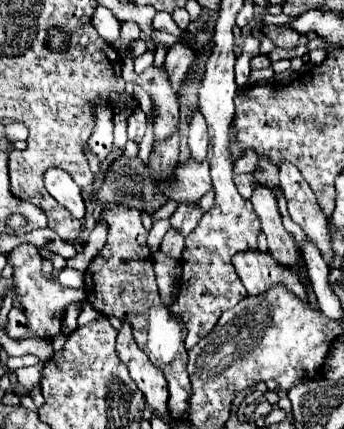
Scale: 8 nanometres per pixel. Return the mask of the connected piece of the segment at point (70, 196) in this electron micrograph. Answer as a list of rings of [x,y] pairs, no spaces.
[[[49,168],[45,172],[45,188],[77,220],[83,220],[85,204],[81,198],[81,188],[71,180],[71,176],[67,172],[63,172],[61,168]]]

